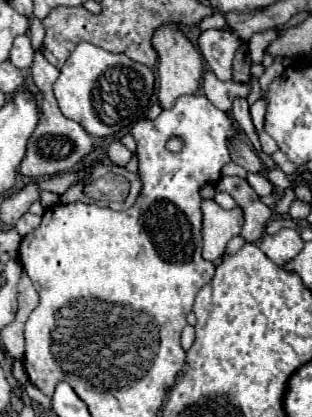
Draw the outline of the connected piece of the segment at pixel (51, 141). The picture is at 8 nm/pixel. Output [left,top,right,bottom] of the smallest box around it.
[20,51,92,177]

